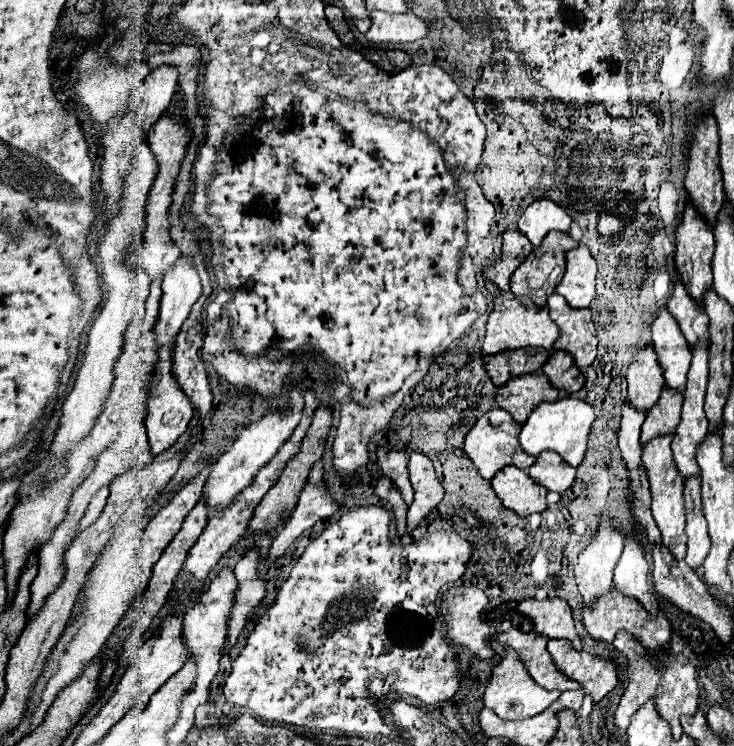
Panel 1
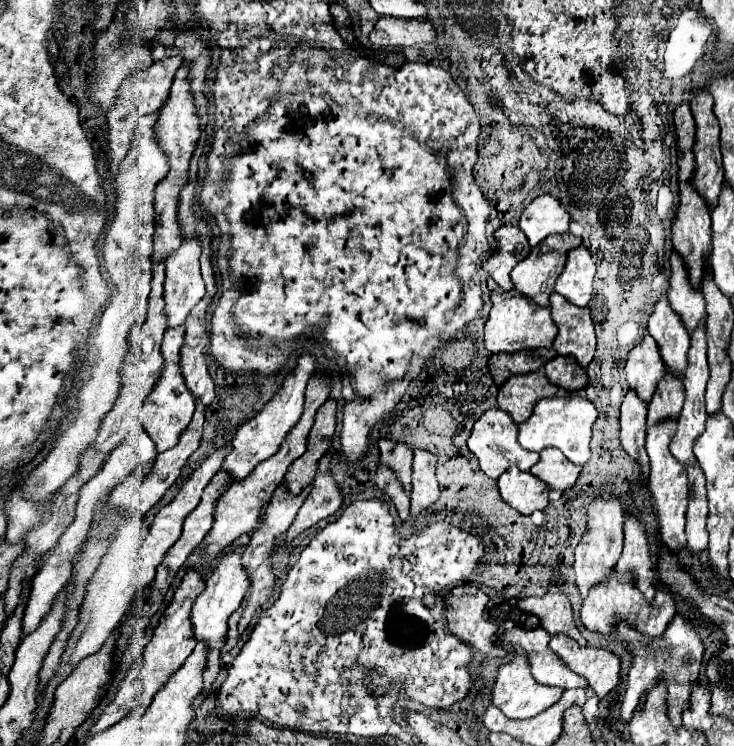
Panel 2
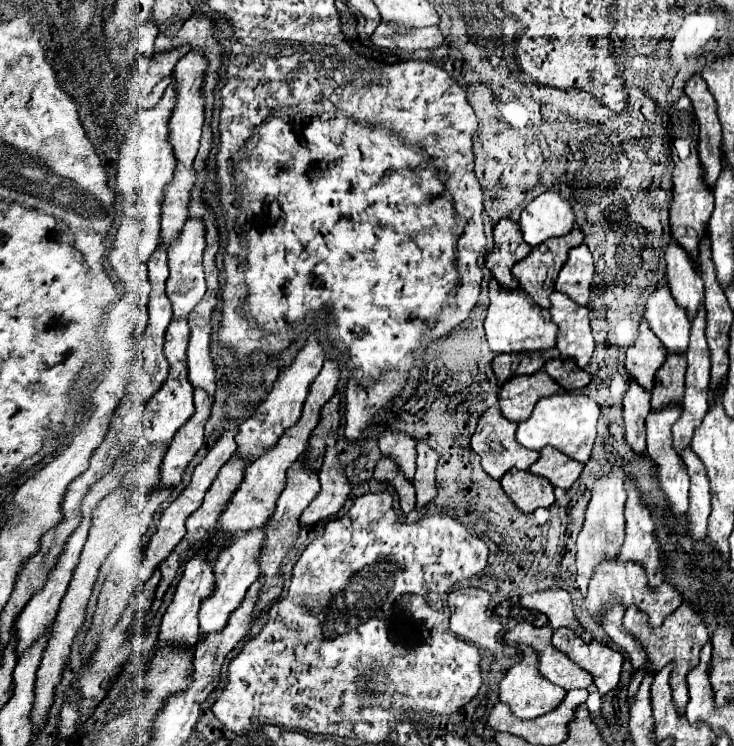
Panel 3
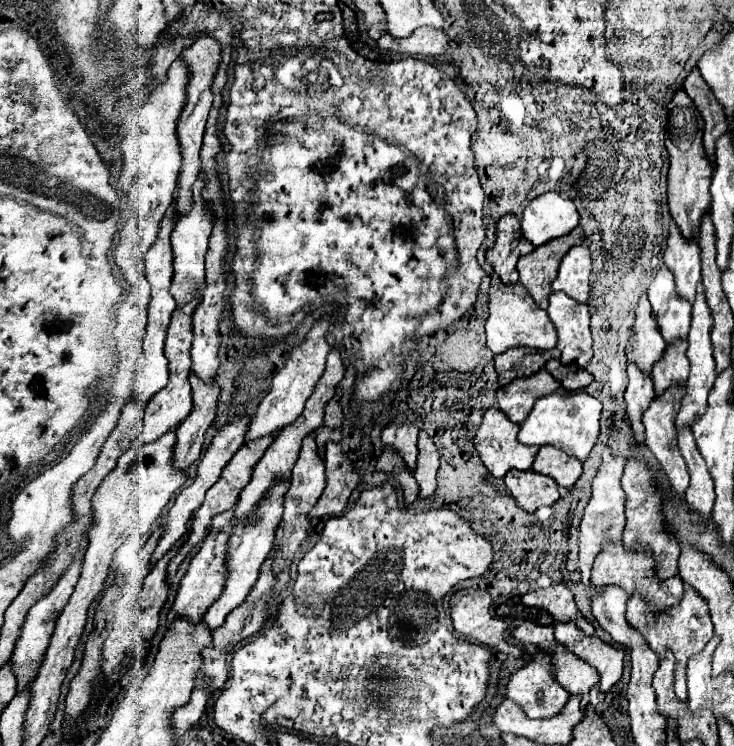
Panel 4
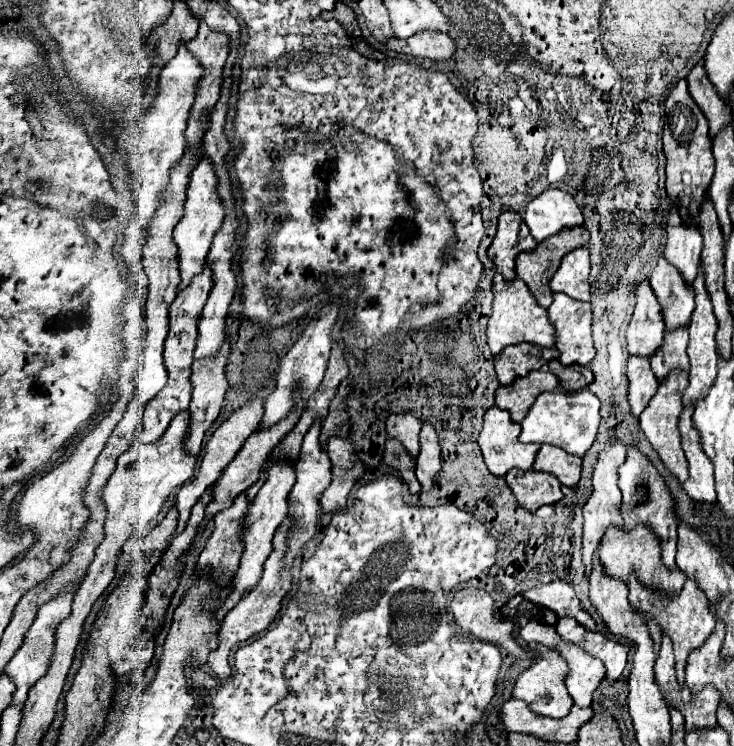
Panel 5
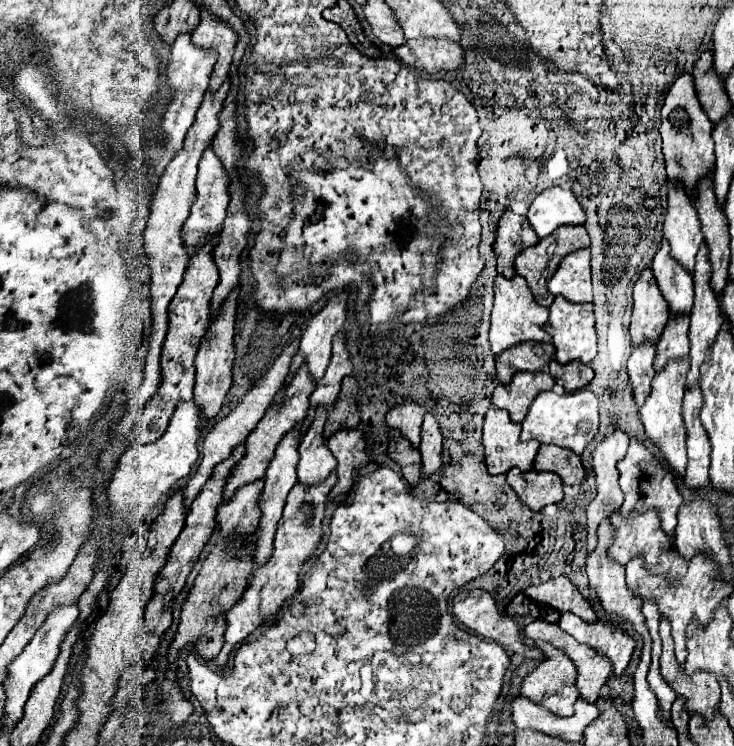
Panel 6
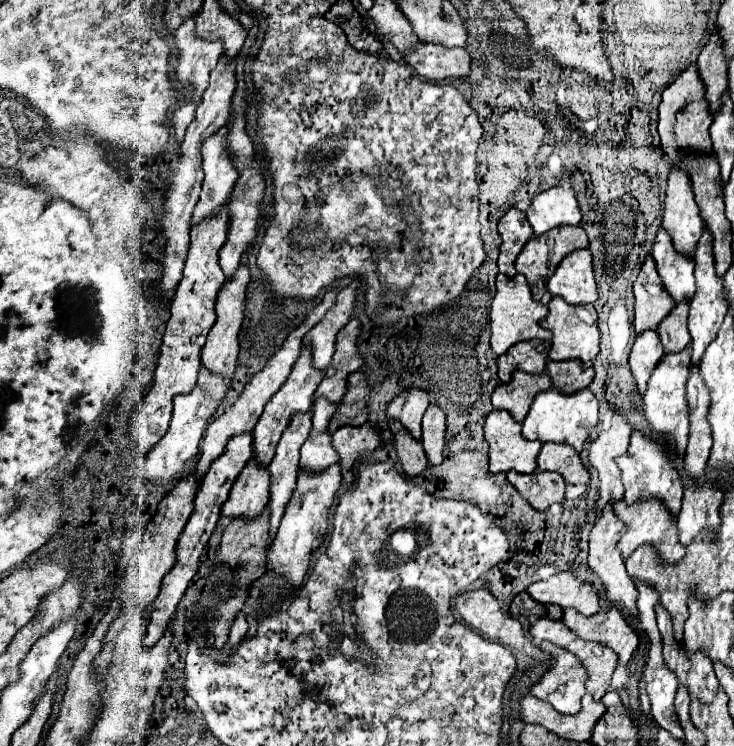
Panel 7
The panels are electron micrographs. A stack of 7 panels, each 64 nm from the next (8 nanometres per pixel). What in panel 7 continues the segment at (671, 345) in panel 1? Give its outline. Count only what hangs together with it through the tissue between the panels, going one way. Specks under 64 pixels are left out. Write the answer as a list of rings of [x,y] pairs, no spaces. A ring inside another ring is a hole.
[[[662,228],[656,236],[652,258],[656,260],[656,270],[670,298],[676,304],[688,302],[694,292],[694,262],[674,250],[670,236]]]

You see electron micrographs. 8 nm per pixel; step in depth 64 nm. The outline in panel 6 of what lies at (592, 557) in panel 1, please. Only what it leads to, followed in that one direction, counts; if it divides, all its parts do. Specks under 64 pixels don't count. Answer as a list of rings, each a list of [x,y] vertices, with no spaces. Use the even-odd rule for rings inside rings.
[[[614,430],[610,436],[606,436],[604,442],[600,442],[596,446],[596,450],[592,452],[592,470],[596,474],[596,498],[588,504],[586,508],[586,516],[588,516],[588,536],[586,536],[586,546],[588,546],[588,554],[592,552],[592,548],[596,546],[596,530],[598,530],[598,524],[608,520],[620,506],[622,506],[622,500],[624,500],[624,494],[618,486],[618,470],[616,470],[616,464],[626,456],[626,450],[628,450],[628,436],[626,432],[622,430]]]

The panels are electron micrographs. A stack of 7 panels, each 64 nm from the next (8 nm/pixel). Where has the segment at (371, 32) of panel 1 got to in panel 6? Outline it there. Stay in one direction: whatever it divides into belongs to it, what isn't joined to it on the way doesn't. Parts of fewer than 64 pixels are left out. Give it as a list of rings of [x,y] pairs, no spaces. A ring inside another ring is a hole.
[[[416,38],[406,40],[402,46],[394,48],[396,56],[406,64],[416,66],[424,72],[440,72],[440,70],[458,70],[464,66],[464,50],[454,40],[440,38]]]

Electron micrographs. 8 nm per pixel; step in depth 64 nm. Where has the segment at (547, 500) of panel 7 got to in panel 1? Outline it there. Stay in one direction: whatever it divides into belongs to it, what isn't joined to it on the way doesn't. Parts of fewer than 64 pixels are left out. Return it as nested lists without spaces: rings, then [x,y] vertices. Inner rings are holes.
[[[516,466],[502,468],[490,480],[490,484],[492,484],[496,496],[502,500],[502,504],[522,518],[526,518],[534,512],[546,510],[548,490],[544,486],[536,484],[524,470],[516,468]]]

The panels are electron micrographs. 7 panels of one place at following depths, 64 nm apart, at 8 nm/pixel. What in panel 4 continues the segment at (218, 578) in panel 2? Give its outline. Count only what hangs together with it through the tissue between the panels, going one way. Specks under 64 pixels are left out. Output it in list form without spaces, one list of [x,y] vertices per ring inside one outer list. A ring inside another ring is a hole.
[[[276,482],[276,486],[266,494],[266,498],[262,500],[262,504],[258,506],[258,522],[250,522],[250,524],[236,524],[228,542],[228,550],[226,550],[226,568],[228,568],[228,576],[224,582],[224,592],[220,594],[220,598],[206,610],[202,622],[208,626],[208,630],[216,630],[220,628],[220,624],[224,624],[226,616],[244,602],[244,598],[248,596],[250,588],[254,586],[260,566],[266,560],[268,552],[272,550],[272,542],[274,542],[274,528],[278,526],[278,522],[282,520],[282,498],[288,490],[288,482]]]

